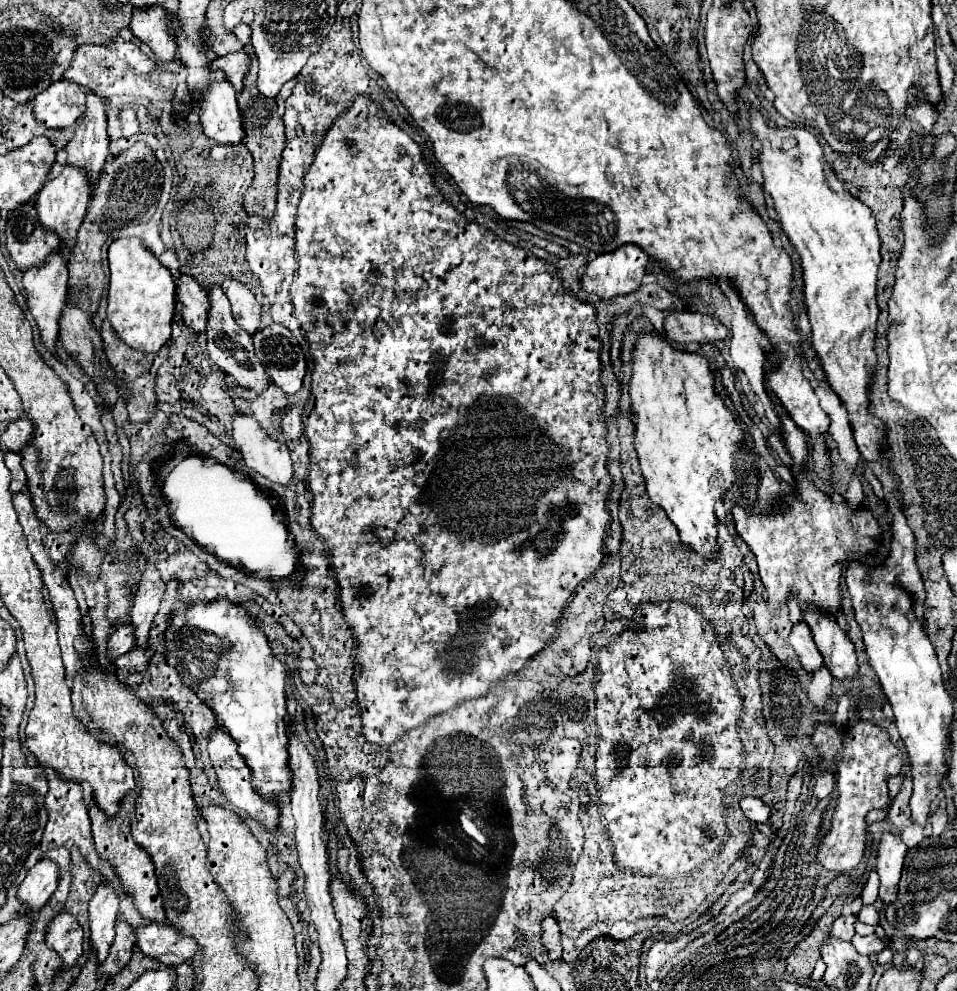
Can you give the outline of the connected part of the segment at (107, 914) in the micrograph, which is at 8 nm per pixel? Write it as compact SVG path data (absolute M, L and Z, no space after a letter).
M102 881L90 899L90 945L98 949L98 961L104 961L110 953L110 945L114 941L114 923L118 917L120 897L116 891Z

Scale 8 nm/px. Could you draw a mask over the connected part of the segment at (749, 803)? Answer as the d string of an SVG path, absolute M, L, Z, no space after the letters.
M744 797L740 801L740 809L754 823L768 823L770 819L770 807L758 797Z

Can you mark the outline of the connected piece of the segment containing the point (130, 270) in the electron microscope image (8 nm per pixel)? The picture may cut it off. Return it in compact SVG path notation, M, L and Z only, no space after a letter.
M138 237L116 239L108 249L110 261L110 293L108 293L108 319L118 337L132 349L156 353L172 335L174 317L174 281L170 271L146 249Z

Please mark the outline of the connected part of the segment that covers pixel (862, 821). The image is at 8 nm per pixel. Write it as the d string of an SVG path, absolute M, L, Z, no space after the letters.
M858 721L856 725L852 725L850 729L846 729L844 733L840 733L834 725L830 723L820 723L816 725L816 733L812 735L812 745L822 753L824 761L822 761L822 769L830 769L836 767L836 791L838 791L838 802L835 807L834 819L832 819L832 829L824 835L822 843L818 845L818 863L824 865L826 869L832 871L850 871L854 869L866 851L866 833L868 833L868 823L866 823L866 815L872 809L888 809L892 799L888 795L888 777L894 777L902 771L902 753L894 747L894 743L890 741L888 733L882 727L876 727L874 723L868 721Z

